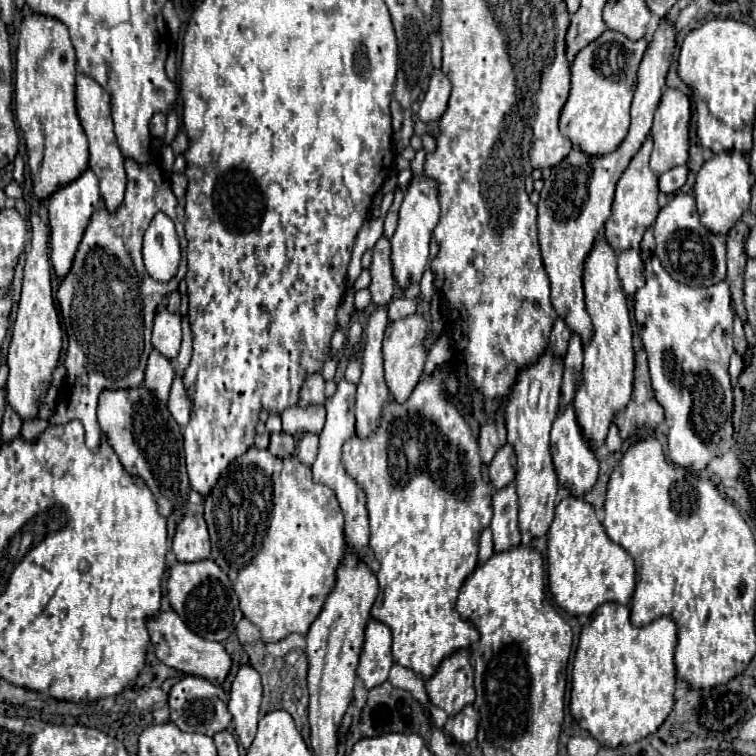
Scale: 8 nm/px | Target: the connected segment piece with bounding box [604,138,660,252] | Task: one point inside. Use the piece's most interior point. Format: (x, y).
(635, 206)

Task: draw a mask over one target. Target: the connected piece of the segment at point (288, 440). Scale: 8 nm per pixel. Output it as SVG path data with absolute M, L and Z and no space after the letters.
M278 432L270 436L270 446L268 450L272 450L272 454L276 454L278 458L290 456L294 452L294 438L286 432Z

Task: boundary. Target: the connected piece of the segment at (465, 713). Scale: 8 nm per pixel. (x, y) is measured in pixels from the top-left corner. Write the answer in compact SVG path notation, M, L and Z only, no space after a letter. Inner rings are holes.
M472 704L464 706L460 714L456 714L454 718L450 718L446 722L446 732L458 742L458 744L466 744L472 742L476 738L478 732L478 714L474 710Z

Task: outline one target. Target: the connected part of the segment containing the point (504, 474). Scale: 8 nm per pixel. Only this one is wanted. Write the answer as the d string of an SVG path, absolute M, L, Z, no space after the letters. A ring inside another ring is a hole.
M510 444L498 448L496 456L490 462L490 484L500 490L514 482L516 476L516 454Z

